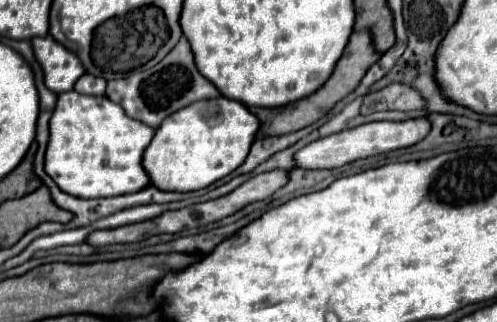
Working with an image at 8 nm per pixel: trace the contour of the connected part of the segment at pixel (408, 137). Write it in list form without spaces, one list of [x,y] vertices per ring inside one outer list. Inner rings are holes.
[[[409,119],[403,123],[395,123],[395,121],[379,121],[379,123],[365,123],[335,135],[329,135],[325,139],[313,141],[309,145],[305,145],[303,149],[299,149],[293,159],[295,159],[295,167],[305,169],[305,171],[313,171],[313,169],[335,169],[335,167],[343,167],[347,163],[353,163],[357,159],[367,159],[373,155],[381,155],[381,153],[389,153],[395,149],[403,149],[409,147],[417,141],[421,141],[427,133],[429,133],[431,125],[427,119]]]

